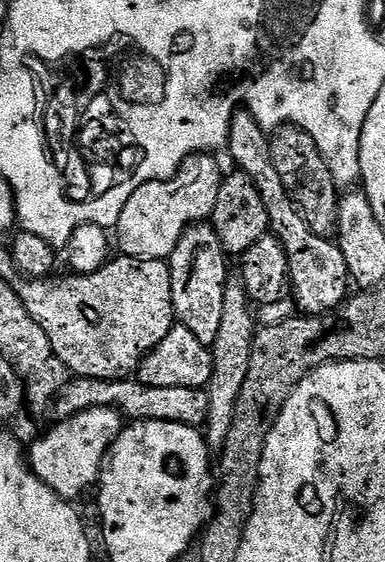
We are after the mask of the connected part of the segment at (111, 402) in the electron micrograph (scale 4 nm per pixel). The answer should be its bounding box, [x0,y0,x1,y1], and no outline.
[55,378,209,429]

